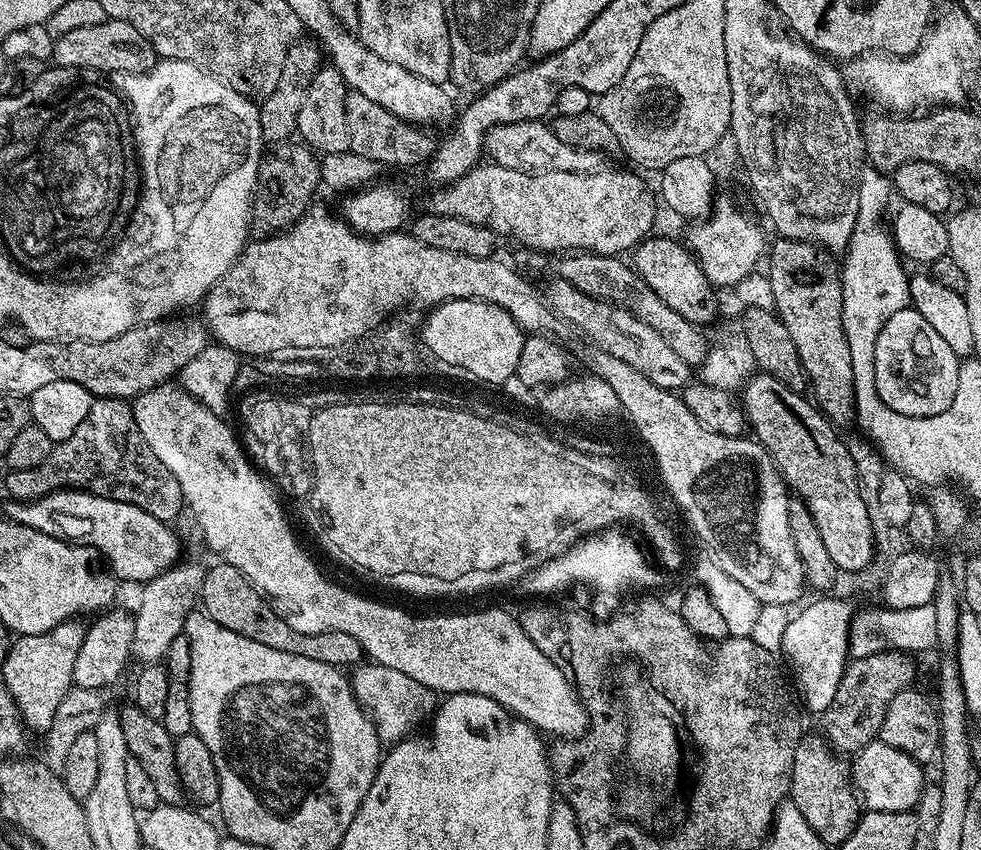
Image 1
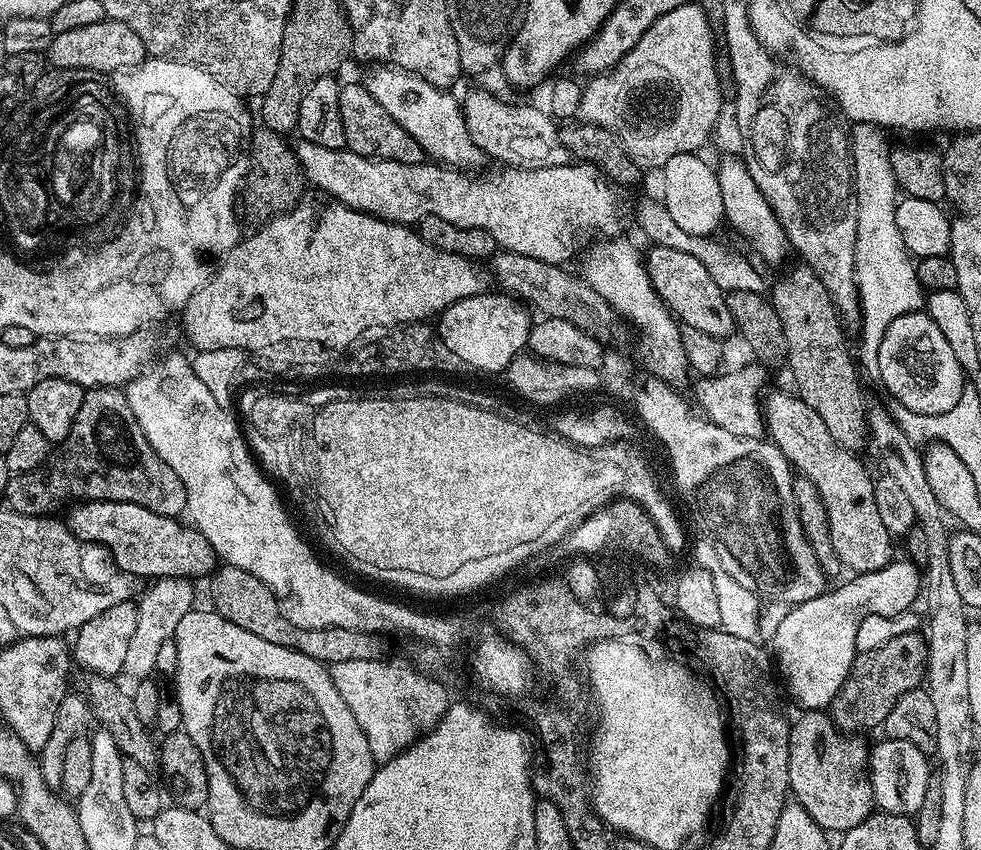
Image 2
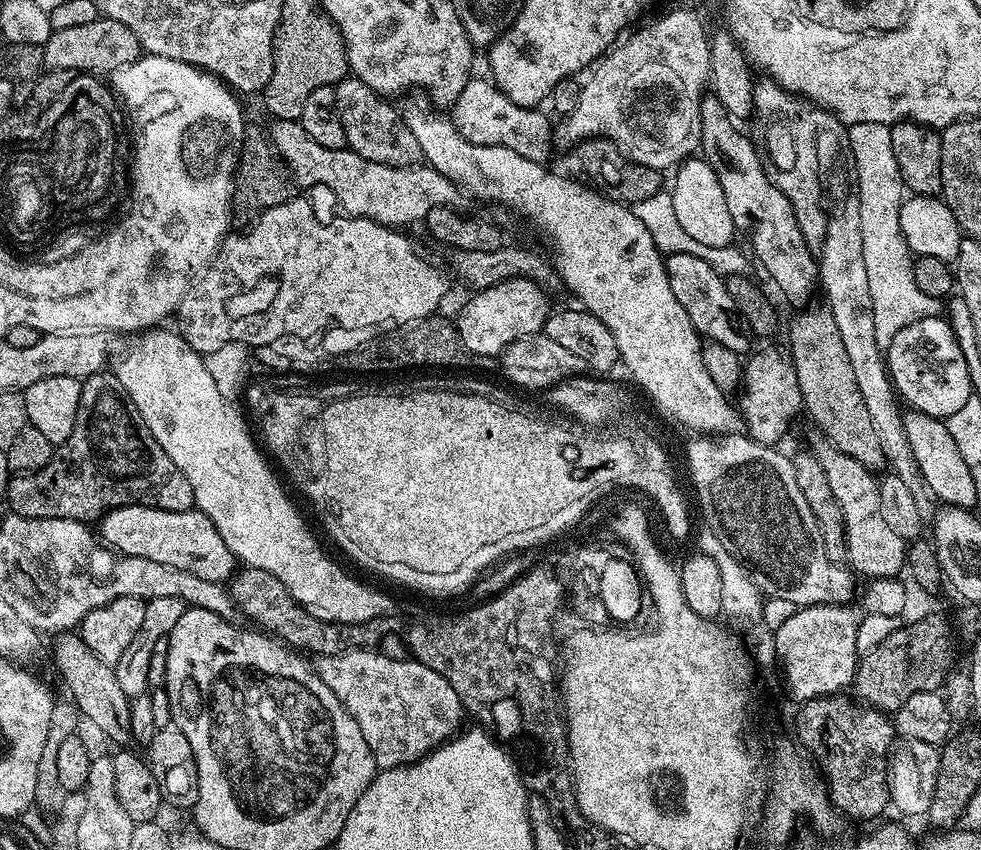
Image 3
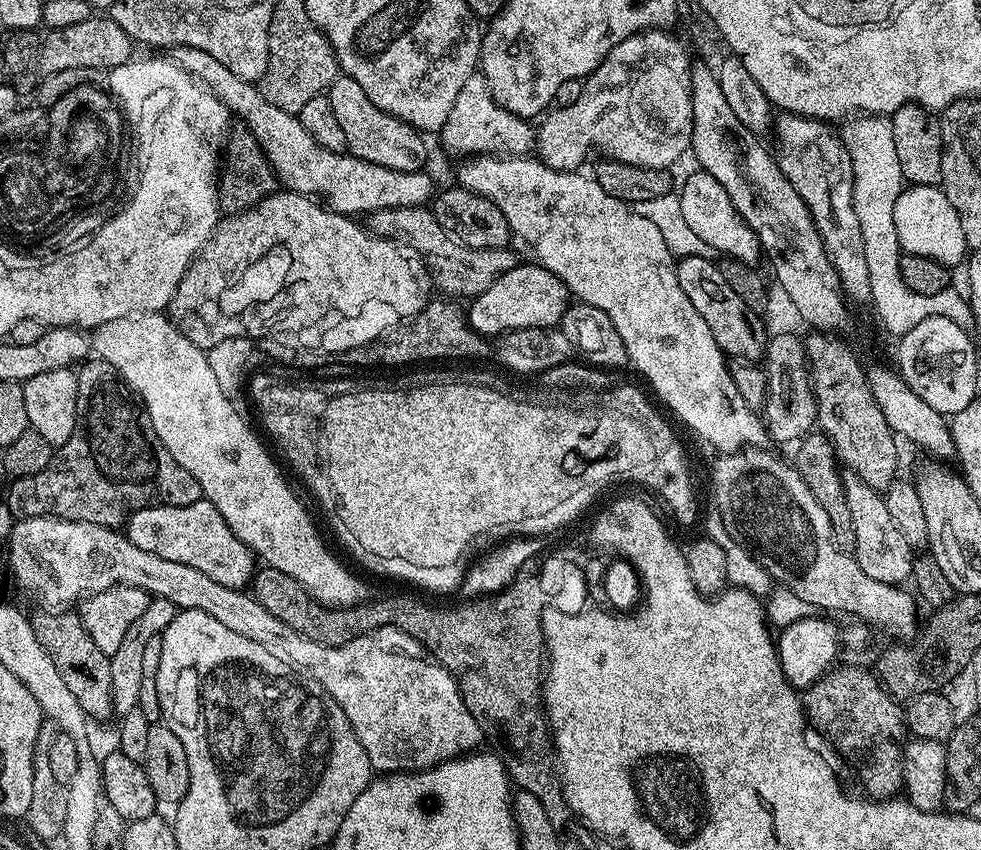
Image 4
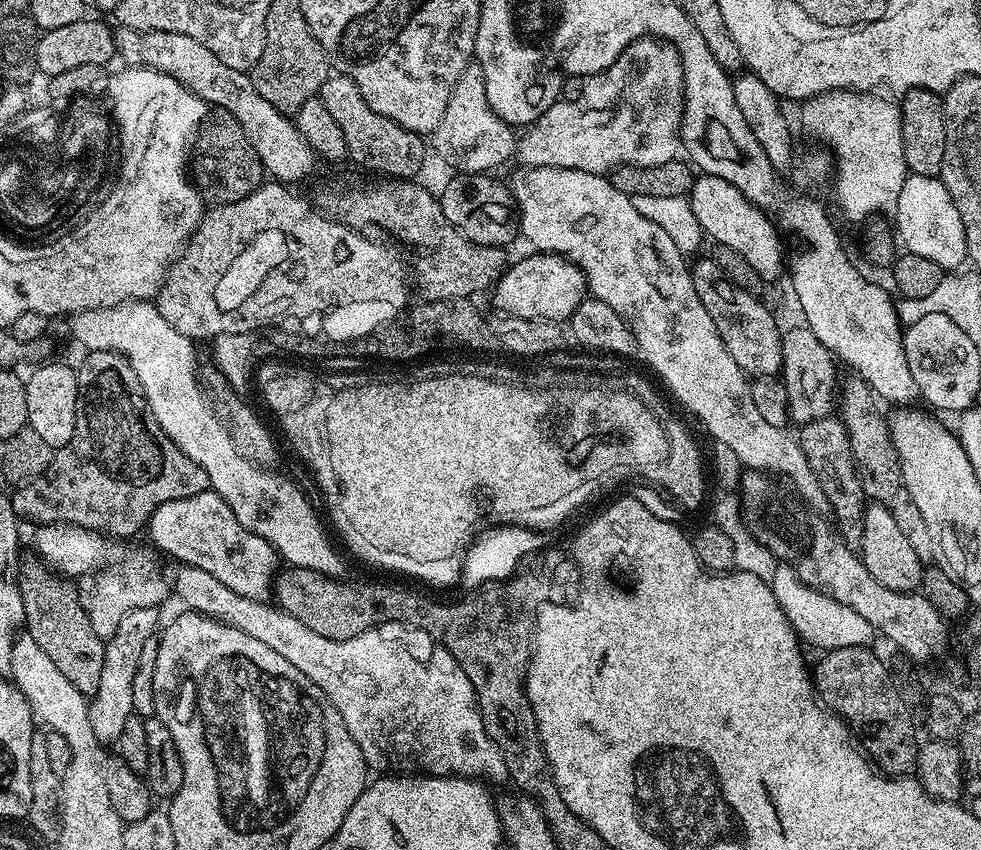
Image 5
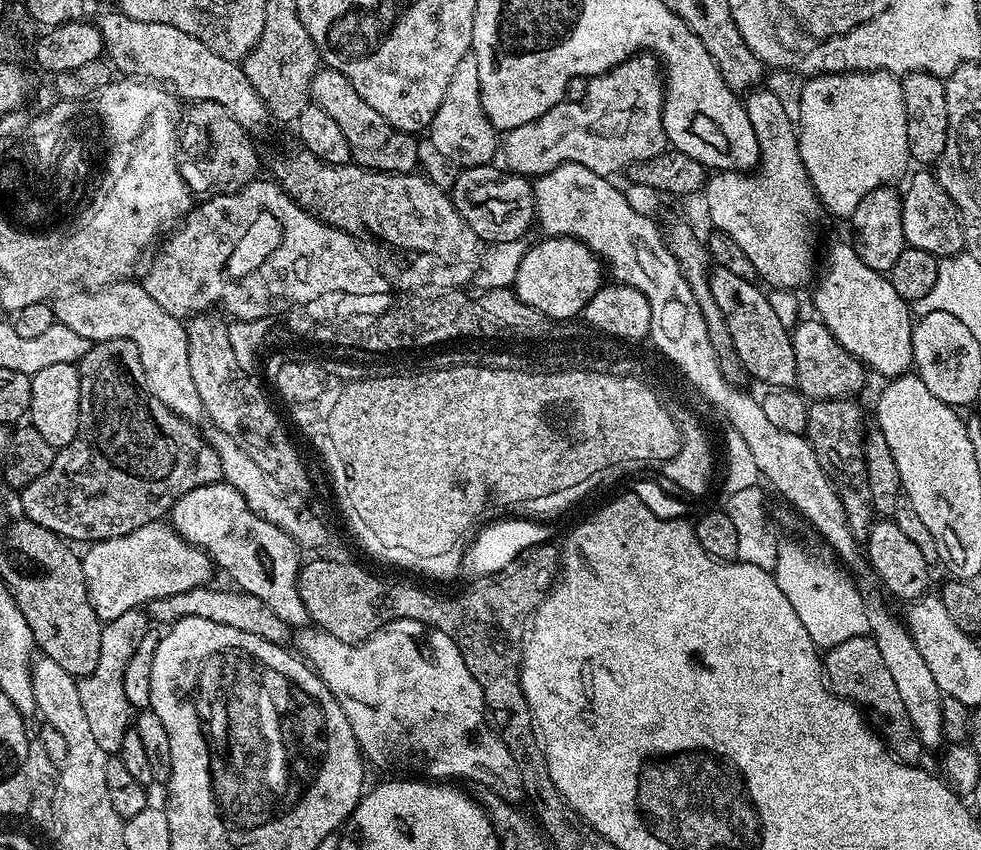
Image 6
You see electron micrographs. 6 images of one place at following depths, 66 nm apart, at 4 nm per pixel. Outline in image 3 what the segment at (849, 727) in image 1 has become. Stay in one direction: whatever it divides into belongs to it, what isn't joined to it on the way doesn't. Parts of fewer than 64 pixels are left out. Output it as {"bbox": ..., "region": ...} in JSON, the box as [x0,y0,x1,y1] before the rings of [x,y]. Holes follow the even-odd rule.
{"bbox":[852,615,950,714],"region":[[[938,615],[924,616],[908,626],[895,627],[874,650],[863,653],[852,683],[856,698],[867,707],[894,714],[909,696],[939,691],[950,670],[950,654],[940,640],[941,626]]]}

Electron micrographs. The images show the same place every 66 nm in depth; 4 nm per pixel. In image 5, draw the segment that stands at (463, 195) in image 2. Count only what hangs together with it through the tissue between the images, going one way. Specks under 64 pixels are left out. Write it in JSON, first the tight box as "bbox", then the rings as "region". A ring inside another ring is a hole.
{"bbox":[115,26,318,186],"region":[[[123,26],[117,27],[115,34],[116,56],[119,59],[124,59],[123,63],[125,65],[134,68],[153,68],[159,72],[170,74],[174,78],[178,78],[178,82],[186,85],[191,92],[198,98],[205,100],[213,109],[229,112],[242,126],[246,138],[250,138],[250,146],[254,146],[258,158],[264,164],[265,173],[273,181],[285,186],[296,186],[299,180],[306,179],[315,170],[316,164],[318,165],[317,154],[314,150],[310,150],[306,138],[302,138],[302,134],[296,129],[295,119],[291,115],[280,112],[274,106],[270,106],[270,102],[266,102],[266,98],[262,98],[262,94],[258,94],[258,86],[254,86],[248,72],[230,69],[225,63],[220,62],[210,50],[206,50],[205,46],[185,36],[185,34],[143,32],[142,30],[134,30]]]}

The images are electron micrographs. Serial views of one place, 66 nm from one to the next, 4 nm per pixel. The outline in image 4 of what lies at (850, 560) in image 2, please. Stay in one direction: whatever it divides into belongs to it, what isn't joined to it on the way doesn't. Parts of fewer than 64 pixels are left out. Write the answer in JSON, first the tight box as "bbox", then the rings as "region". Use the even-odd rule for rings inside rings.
{"bbox":[843,473,914,585],"region":[[[843,473],[846,506],[850,506],[850,518],[854,522],[854,555],[862,571],[877,582],[903,585],[912,575],[914,550],[902,538],[902,530],[894,526],[894,518],[886,511],[886,502],[881,493],[875,492],[858,474]]]}

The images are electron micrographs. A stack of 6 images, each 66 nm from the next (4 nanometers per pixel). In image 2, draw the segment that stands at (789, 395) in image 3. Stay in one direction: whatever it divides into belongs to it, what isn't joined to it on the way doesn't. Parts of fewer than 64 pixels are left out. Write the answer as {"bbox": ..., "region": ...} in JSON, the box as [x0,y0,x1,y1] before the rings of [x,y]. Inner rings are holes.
{"bbox":[695,362,769,439],"region":[[[755,362],[737,372],[699,377],[695,381],[695,403],[698,408],[700,403],[699,411],[704,419],[722,426],[722,430],[730,430],[730,434],[738,434],[738,438],[761,439],[766,432],[762,393],[765,391],[764,383],[768,380],[768,372],[769,369],[765,365]]]}

